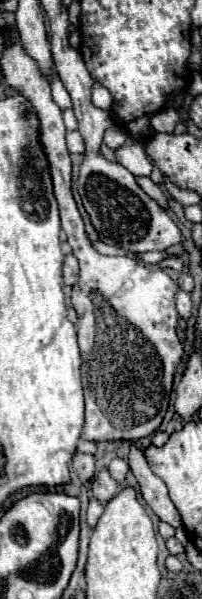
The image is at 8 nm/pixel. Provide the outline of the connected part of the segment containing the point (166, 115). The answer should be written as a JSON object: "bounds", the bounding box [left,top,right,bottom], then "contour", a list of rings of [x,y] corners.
{"bounds":[151,108,181,133],"contour":[[[165,108],[151,118],[151,127],[156,133],[173,133],[179,122],[181,117],[178,112],[172,108]]]}

